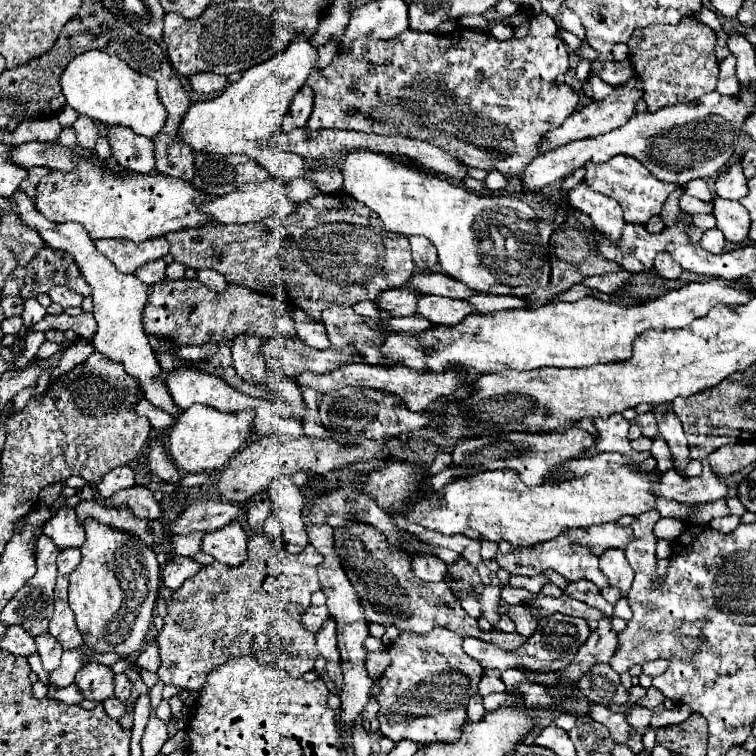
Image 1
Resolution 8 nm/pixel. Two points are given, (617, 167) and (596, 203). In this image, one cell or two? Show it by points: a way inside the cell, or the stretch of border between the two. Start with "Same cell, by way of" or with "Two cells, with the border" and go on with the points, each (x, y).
Two cells, with the border (582, 183), (590, 188), (590, 190), (616, 200), (622, 207), (624, 220), (627, 223)

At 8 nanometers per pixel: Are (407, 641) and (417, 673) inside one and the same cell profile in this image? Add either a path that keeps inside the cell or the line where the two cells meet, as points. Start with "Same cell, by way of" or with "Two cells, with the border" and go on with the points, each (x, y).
Same cell, by way of (418, 663)

